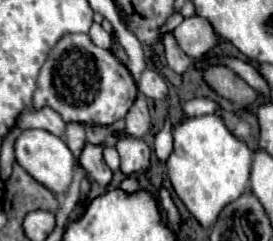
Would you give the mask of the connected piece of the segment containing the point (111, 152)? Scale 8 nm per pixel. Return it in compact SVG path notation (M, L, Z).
M106 146L106 148L102 150L102 156L104 156L104 162L106 162L106 166L108 166L110 170L118 170L120 160L118 160L118 152L116 152L114 146Z

